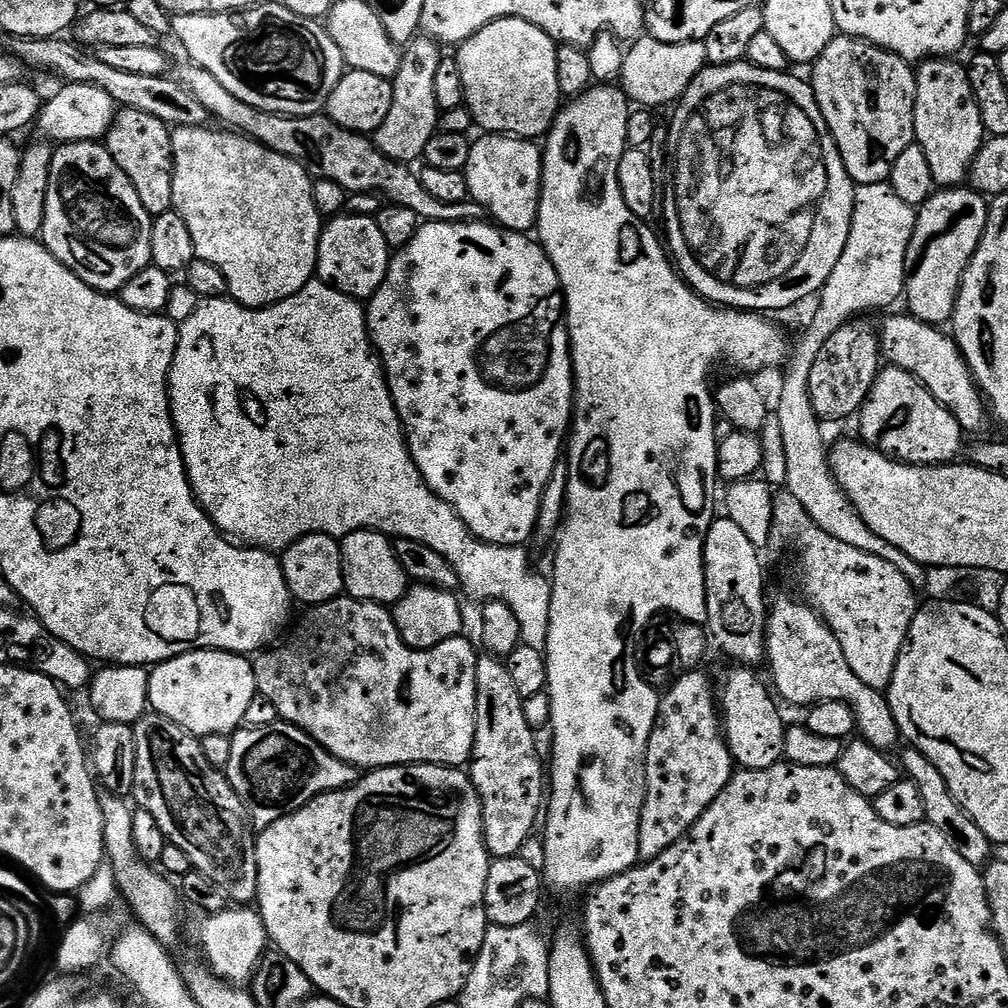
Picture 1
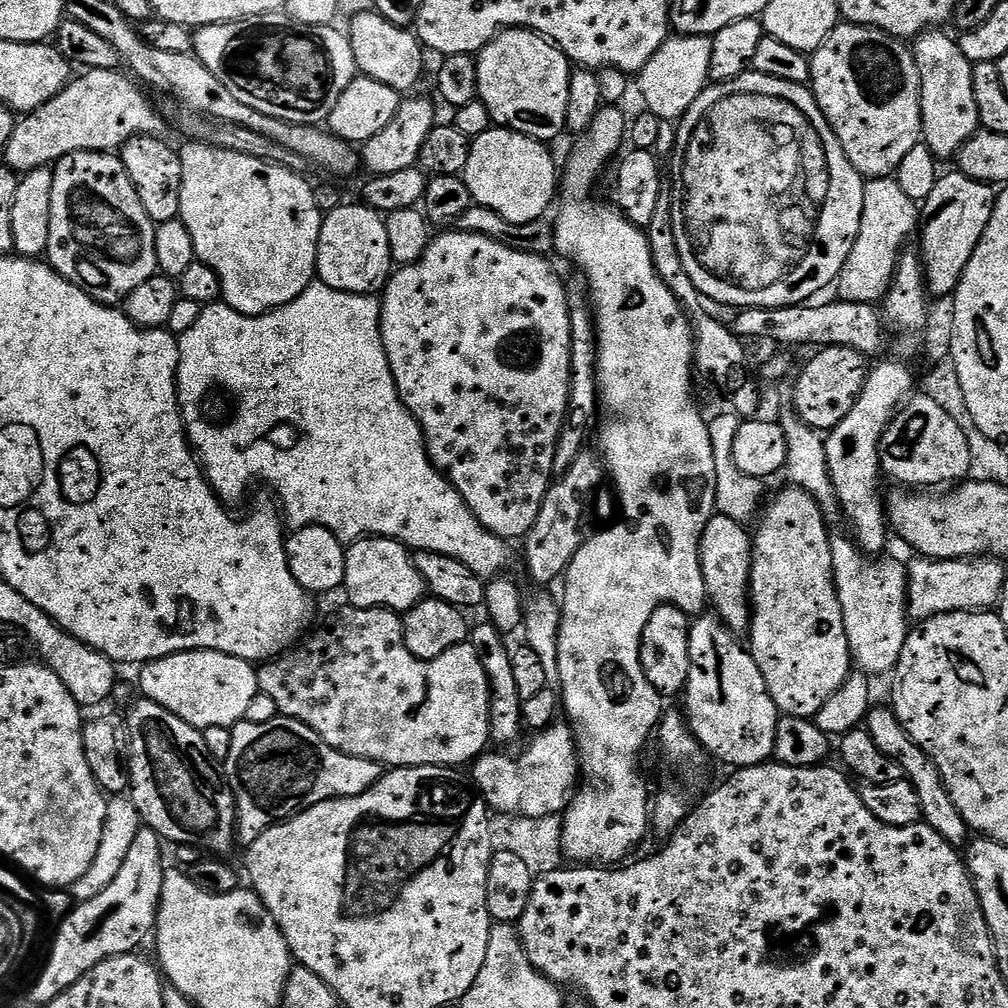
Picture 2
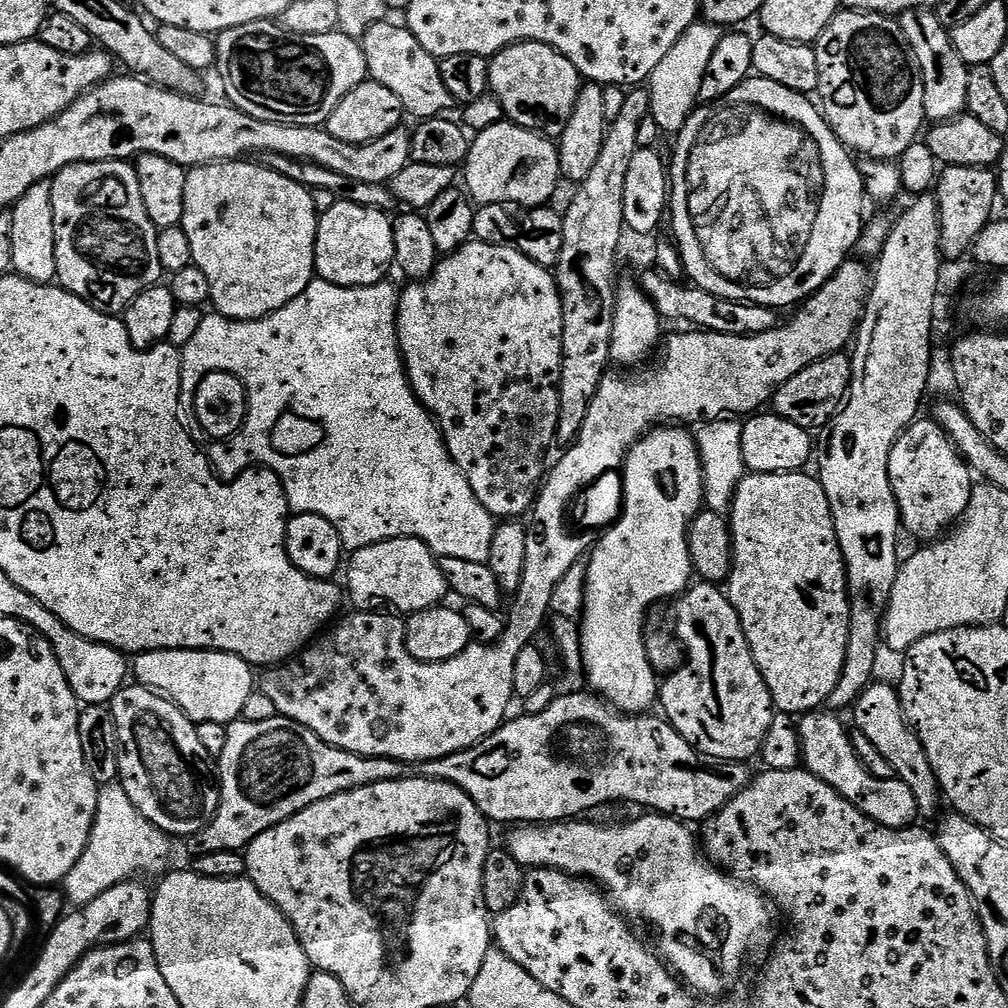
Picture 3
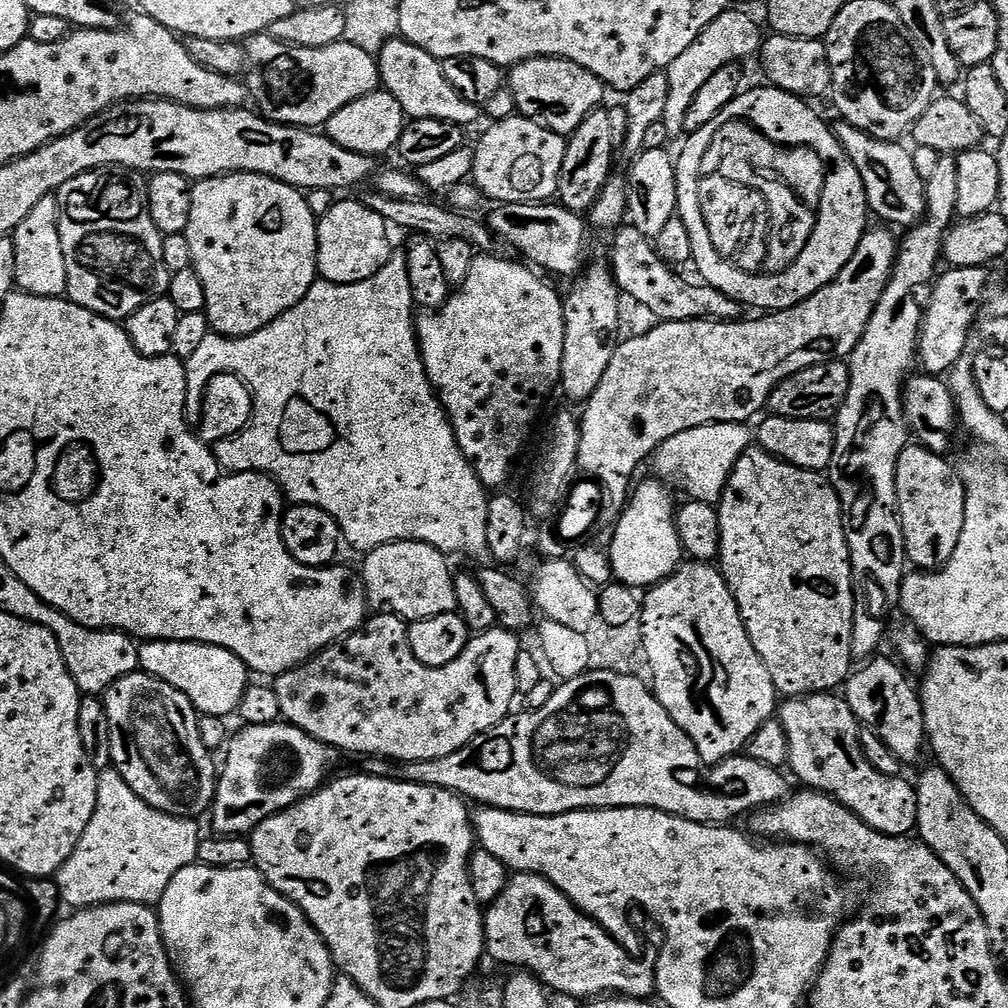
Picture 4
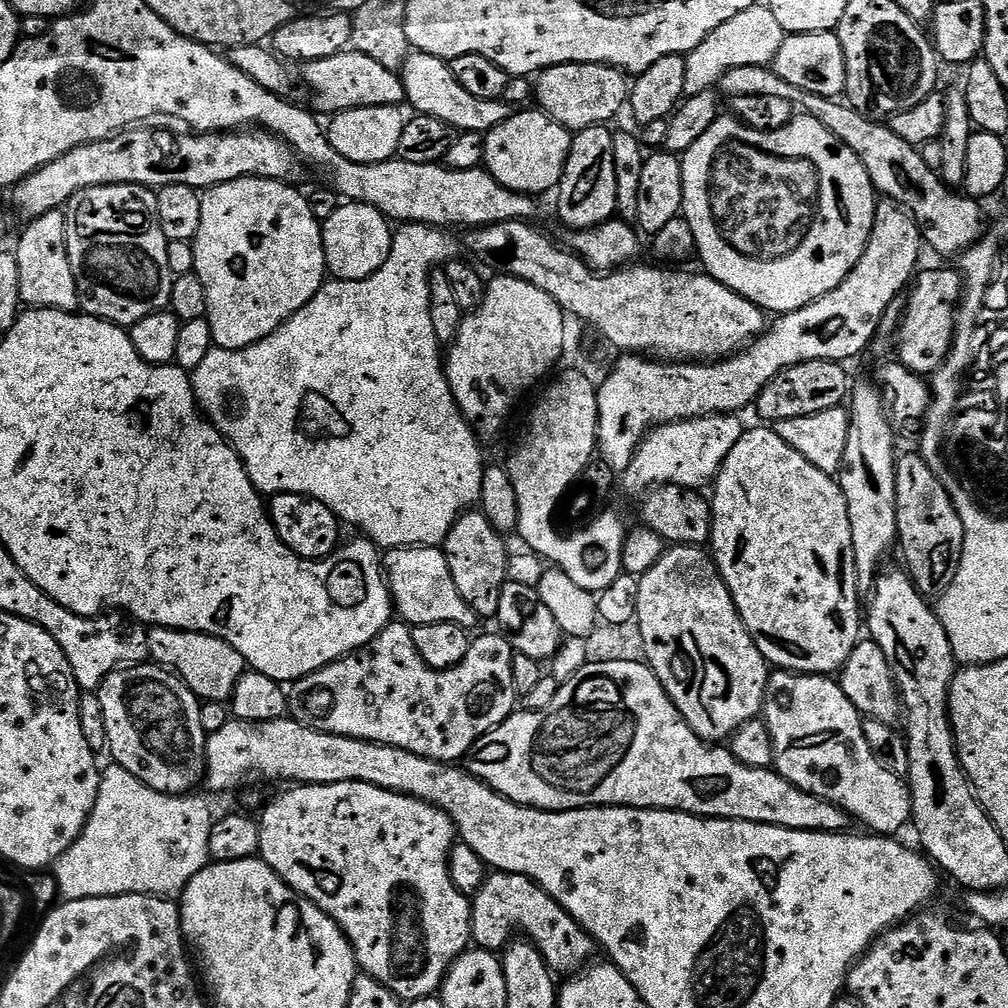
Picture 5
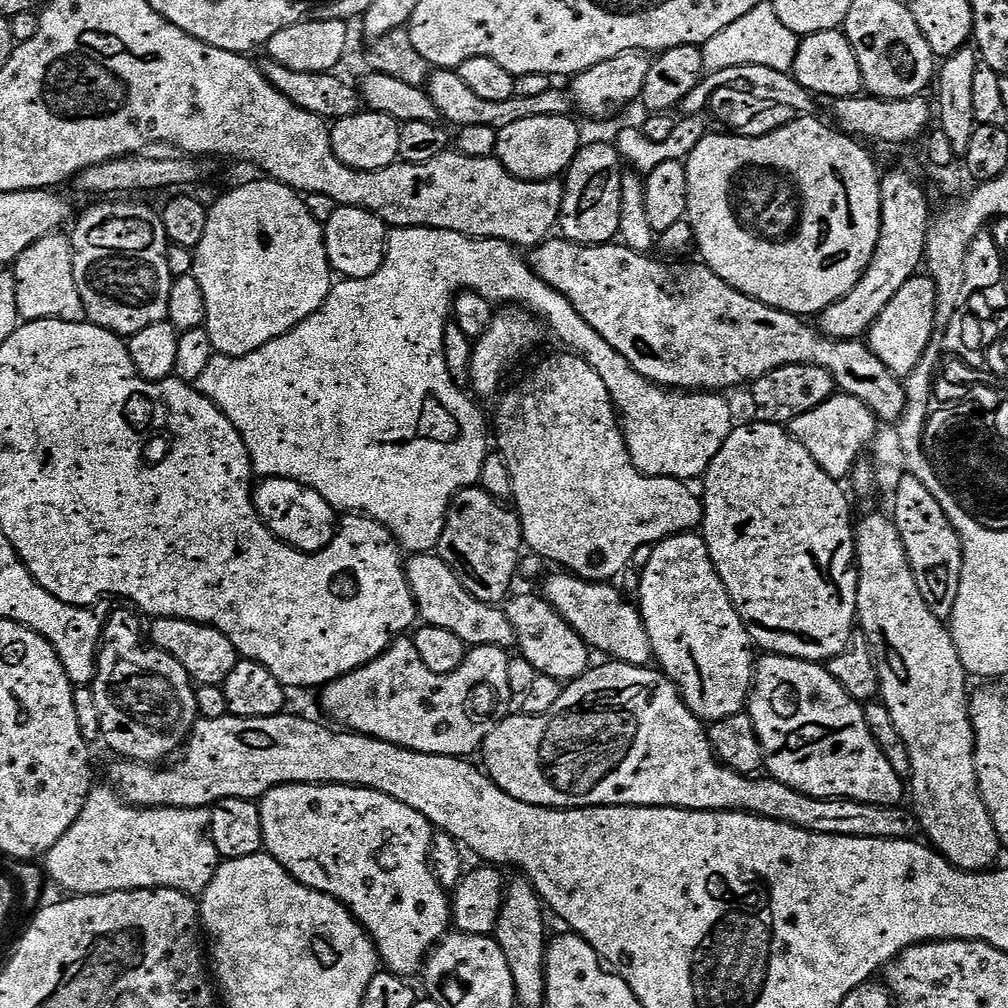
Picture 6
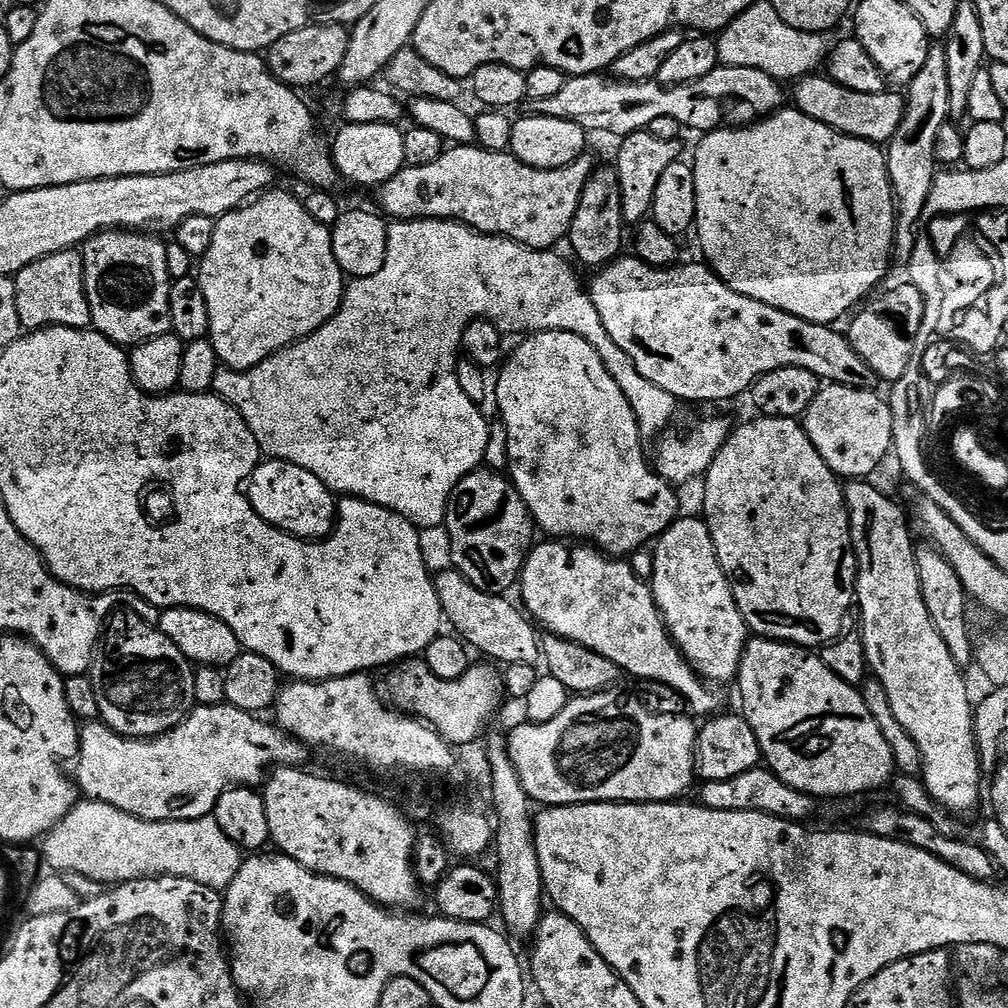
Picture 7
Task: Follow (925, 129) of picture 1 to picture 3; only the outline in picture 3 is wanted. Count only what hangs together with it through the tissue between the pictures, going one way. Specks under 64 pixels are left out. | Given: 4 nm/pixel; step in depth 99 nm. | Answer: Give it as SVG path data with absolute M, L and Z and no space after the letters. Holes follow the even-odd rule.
M911 8L909 12L900 13L898 19L922 70L925 117L932 122L943 122L965 115L969 65L965 64L958 50L954 50L951 31L942 26L935 11L926 8Z

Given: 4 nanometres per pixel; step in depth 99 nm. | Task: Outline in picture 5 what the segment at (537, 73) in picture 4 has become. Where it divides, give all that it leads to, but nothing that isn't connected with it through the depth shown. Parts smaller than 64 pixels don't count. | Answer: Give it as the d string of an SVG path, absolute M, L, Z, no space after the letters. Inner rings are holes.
M563 64L548 68L545 72L539 73L534 80L534 100L539 111L546 113L554 122L558 122L569 132L575 134L607 125L620 111L625 111L630 100L630 80L619 68L611 68L609 64Z

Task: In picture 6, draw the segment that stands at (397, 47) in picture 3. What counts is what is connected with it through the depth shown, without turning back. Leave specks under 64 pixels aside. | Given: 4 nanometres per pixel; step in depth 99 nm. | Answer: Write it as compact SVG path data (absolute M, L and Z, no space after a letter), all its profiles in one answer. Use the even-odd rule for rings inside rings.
M436 70L428 77L426 85L428 96L440 111L441 117L449 125L456 124L460 128L466 126L490 126L494 129L505 128L514 122L522 122L522 118L538 118L539 116L567 116L574 108L574 101L567 91L559 92L559 87L546 90L546 94L534 94L530 98L515 95L506 98L506 102L486 102L462 82L459 71Z

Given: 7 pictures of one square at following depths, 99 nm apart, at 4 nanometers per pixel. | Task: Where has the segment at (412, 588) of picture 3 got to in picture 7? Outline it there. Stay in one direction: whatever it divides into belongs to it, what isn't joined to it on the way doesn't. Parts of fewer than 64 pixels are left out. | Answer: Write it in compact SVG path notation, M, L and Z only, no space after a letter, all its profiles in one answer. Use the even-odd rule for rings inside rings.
M447 571L435 573L434 576L438 602L444 611L445 621L456 627L453 628L455 635L459 636L469 649L476 651L477 648L484 655L481 657L500 666L536 664L541 659L541 637L536 636L537 629L533 621L519 607L516 609L504 596L486 594L478 590L461 572Z

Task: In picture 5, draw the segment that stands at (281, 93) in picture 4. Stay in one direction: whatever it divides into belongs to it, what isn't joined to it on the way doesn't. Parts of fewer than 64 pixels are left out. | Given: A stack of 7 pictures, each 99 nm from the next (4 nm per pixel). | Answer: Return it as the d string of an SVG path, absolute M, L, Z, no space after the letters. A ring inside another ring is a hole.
M345 50L303 65L302 80L312 87L317 106L327 114L344 112L347 108L400 106L405 103L403 79L397 73L386 70L386 66L374 62L374 58L366 58L366 54L355 50Z

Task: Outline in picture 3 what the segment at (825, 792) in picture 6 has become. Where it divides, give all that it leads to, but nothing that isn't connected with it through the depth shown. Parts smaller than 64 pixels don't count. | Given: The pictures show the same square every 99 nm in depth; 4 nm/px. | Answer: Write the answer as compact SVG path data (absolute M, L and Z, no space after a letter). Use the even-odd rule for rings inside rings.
M828 710L806 712L799 717L800 755L807 771L813 772L822 782L834 786L842 798L850 801L855 808L862 810L874 822L887 828L911 828L917 823L920 811L914 802L910 786L901 780L879 780L862 766L862 762L852 754L852 737L849 729L844 729L839 715Z

